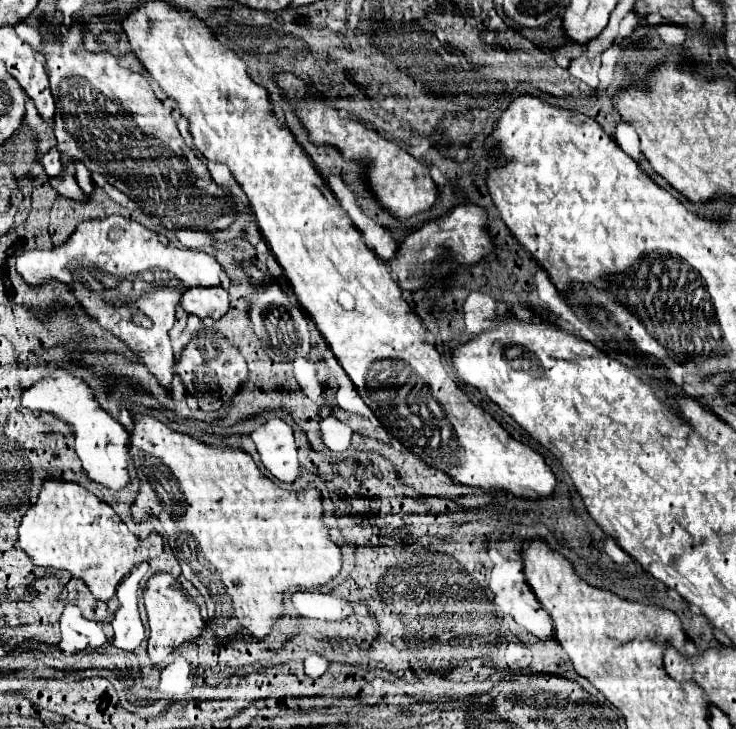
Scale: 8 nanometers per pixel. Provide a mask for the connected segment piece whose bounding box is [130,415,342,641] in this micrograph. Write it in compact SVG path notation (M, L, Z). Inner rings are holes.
M148 415L134 419L134 433L130 437L130 453L142 483L132 517L136 523L156 519L152 527L162 527L182 567L182 577L204 597L208 627L218 639L236 637L246 631L246 635L264 641L276 621L286 615L282 605L284 593L320 589L340 573L340 547L330 539L328 527L322 523L322 495L316 489L306 489L300 495L280 489L260 473L248 453L230 447L206 447L196 437L180 435L164 421Z

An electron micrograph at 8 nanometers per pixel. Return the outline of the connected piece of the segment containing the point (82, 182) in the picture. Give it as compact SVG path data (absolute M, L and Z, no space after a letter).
M76 163L76 179L78 179L80 189L82 189L86 195L90 195L90 193L94 191L94 177L92 177L92 173L88 171L86 167L82 167L80 163Z

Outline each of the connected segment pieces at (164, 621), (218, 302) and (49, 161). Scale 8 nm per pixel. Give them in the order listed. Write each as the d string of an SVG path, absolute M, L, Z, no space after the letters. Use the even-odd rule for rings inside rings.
M154 575L150 579L150 589L142 593L142 599L146 605L148 627L150 627L148 657L150 657L152 667L158 667L180 645L194 643L204 629L204 621L200 619L198 605L190 597L182 595L182 591L172 575Z
M192 287L180 299L188 315L220 319L228 311L228 293L222 287Z
M50 149L50 151L40 159L40 163L42 163L42 167L44 167L44 171L46 171L48 177L58 175L60 169L62 169L62 161L60 161L58 149Z

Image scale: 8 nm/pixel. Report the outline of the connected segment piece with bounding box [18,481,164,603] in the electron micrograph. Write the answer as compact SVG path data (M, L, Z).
M46 481L38 501L26 511L18 529L18 545L38 567L68 571L84 581L94 599L108 603L118 585L144 561L164 551L162 537L152 533L146 541L130 533L114 509L102 503L94 493L76 483Z

